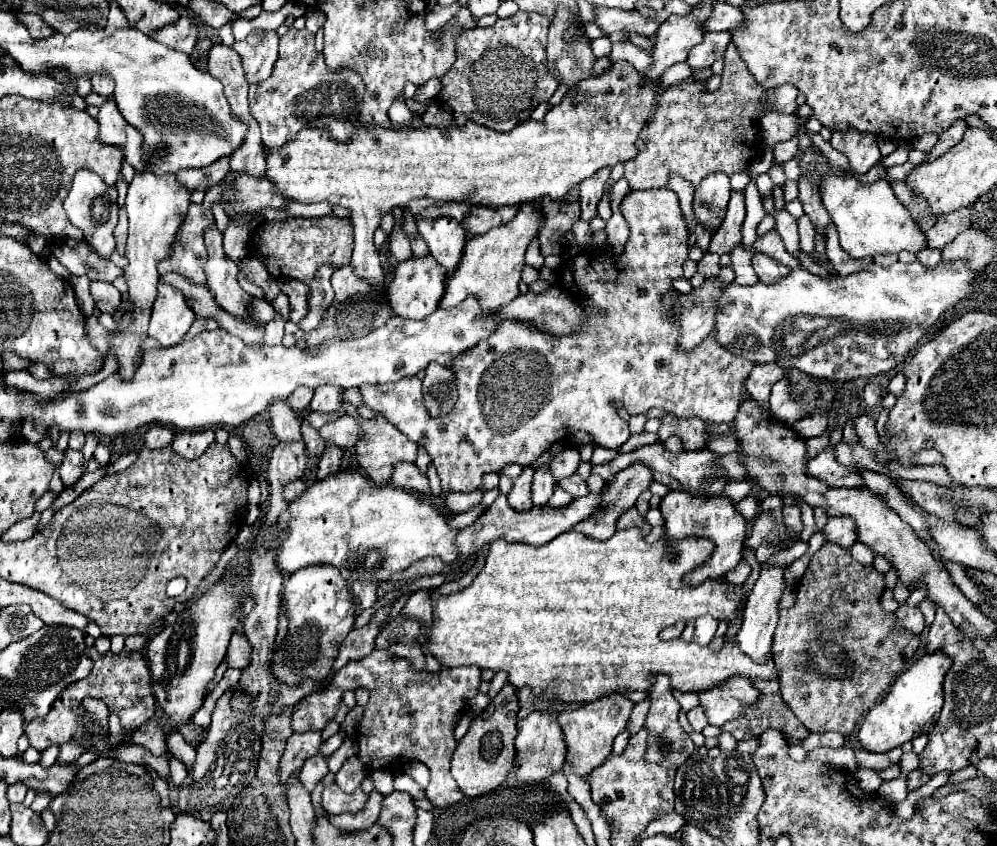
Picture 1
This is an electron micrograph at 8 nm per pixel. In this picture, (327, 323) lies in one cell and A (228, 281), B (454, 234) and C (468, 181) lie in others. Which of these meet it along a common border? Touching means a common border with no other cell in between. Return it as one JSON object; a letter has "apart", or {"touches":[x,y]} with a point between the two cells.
{"A":"apart","B":"apart","C":{"touches":[365,280]}}

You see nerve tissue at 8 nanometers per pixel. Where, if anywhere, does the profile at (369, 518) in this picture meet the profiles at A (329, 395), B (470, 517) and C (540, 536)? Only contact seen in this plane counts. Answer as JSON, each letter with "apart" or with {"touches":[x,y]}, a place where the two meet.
{"A":"apart","B":{"touches":[452,524]},"C":{"touches":[458,547]}}

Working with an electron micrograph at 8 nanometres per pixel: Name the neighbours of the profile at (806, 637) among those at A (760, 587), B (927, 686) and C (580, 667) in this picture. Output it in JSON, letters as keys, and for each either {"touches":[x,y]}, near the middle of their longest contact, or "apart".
{"A":{"touches":[773,634]},"B":{"touches":[896,677]},"C":{"touches":[776,666]}}

